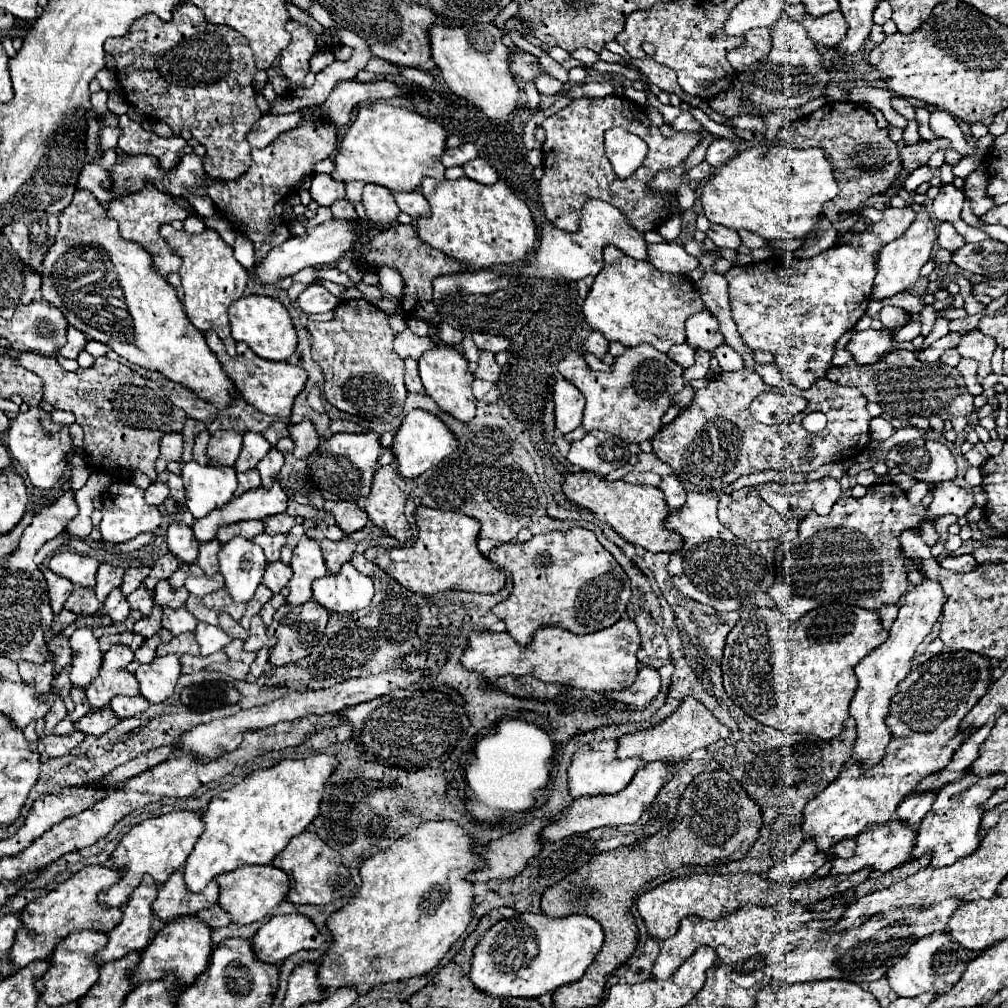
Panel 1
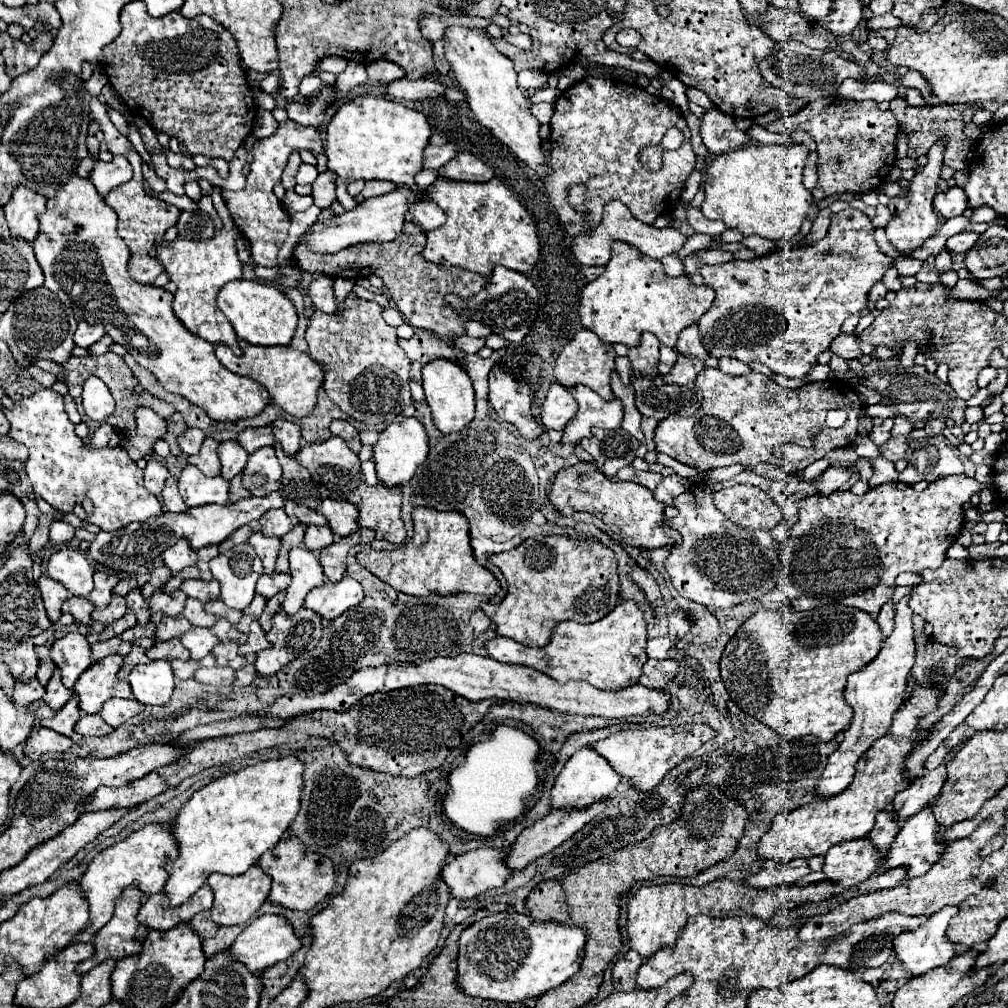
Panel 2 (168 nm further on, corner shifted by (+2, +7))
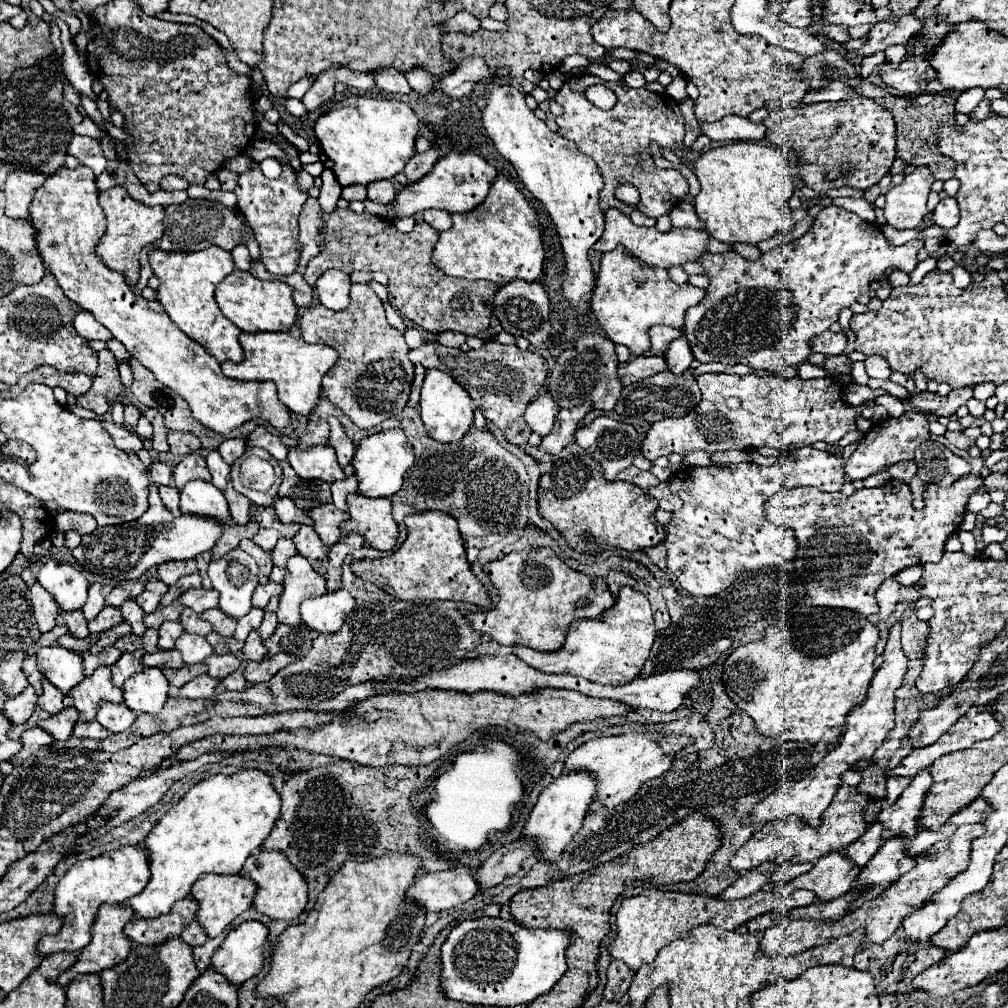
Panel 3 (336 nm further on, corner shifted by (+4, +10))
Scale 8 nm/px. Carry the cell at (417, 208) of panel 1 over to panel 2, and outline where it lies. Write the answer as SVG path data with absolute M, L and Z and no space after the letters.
M430 197L412 199L412 201L408 203L408 209L410 209L414 221L422 227L422 231L436 229L436 227L440 227L440 225L446 221L444 211L442 211Z

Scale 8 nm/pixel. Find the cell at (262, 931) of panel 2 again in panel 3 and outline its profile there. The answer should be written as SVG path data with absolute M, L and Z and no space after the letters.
M244 922L230 930L220 948L212 954L210 968L220 972L230 984L240 986L256 976L264 964L264 942L268 928L262 922Z

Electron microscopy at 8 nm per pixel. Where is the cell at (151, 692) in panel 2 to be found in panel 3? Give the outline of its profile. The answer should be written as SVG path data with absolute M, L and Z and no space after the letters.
M144 668L124 684L124 704L136 714L156 714L168 700L168 680L158 668Z

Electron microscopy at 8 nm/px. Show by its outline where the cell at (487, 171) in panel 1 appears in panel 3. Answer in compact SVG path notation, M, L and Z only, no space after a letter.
M454 152L454 154L448 154L446 158L440 158L434 164L432 172L426 174L426 178L422 178L418 184L404 186L404 190L396 194L394 208L400 218L414 216L416 212L424 212L428 208L448 210L450 214L452 212L458 212L458 214L470 212L484 202L496 176L498 176L496 168L490 166L484 158L480 158L476 154L456 154Z

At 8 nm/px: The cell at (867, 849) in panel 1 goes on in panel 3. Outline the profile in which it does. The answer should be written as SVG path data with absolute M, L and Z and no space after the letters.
M832 852L830 856L816 860L812 870L808 870L806 874L790 880L788 884L778 884L774 892L786 898L794 890L804 888L814 892L816 902L828 902L846 894L854 886L858 872L858 866L854 866L842 852Z

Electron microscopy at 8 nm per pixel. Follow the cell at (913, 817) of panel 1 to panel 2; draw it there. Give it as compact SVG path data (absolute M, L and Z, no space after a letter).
M886 809L886 811L880 811L880 815L876 815L876 825L868 833L868 837L872 839L874 847L880 847L880 851L884 851L890 847L898 831L900 831L900 821L898 821L896 811Z

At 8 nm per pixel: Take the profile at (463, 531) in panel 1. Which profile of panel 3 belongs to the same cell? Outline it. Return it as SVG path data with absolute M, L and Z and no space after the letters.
M422 512L408 516L406 524L408 536L396 552L378 560L354 560L352 572L400 600L456 600L488 608L490 596L470 570L454 518L444 512Z

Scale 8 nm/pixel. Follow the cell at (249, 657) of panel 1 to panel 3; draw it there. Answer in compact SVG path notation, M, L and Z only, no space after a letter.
M212 654L204 664L208 666L208 672L210 672L212 678L222 680L222 678L226 678L228 674L232 674L234 670L238 670L242 662L240 662L234 654L224 654L224 656Z

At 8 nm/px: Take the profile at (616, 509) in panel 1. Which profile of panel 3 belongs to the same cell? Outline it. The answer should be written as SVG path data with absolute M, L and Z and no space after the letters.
M560 454L552 462L552 470L540 476L538 484L538 512L546 518L568 542L568 546L580 554L594 556L608 546L622 550L646 550L654 544L660 544L666 538L666 530L656 522L654 512L658 510L658 502L650 498L642 488L630 482L608 482L602 476L602 466L590 454Z

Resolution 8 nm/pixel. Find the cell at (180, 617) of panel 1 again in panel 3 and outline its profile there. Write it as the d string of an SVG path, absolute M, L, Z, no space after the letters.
M166 622L166 624L162 624L162 628L158 632L160 632L158 648L160 650L172 650L174 642L184 634L184 628L180 622Z

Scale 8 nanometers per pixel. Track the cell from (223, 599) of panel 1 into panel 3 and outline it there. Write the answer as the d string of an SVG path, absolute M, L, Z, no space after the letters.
M212 608L210 612L204 612L200 618L206 620L206 622L210 622L212 628L214 628L214 632L218 632L220 636L226 636L226 638L228 638L228 636L234 636L236 620L230 620L230 616L222 614L222 610Z

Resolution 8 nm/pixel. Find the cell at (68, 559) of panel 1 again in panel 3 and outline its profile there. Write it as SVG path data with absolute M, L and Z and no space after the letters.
M48 560L40 568L36 580L52 594L64 612L80 610L86 602L88 580L84 578L84 572L72 564L56 564L54 560Z

